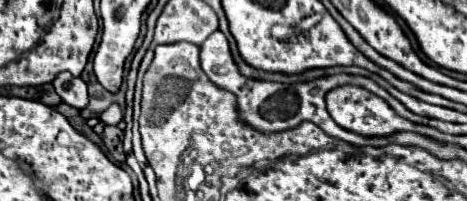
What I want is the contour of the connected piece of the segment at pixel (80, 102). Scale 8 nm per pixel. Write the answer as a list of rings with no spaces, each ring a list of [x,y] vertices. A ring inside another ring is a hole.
[[[61,72],[55,80],[53,80],[55,92],[61,96],[63,102],[67,102],[69,106],[83,110],[89,104],[89,94],[87,94],[87,84],[81,78],[75,78],[69,72]]]

